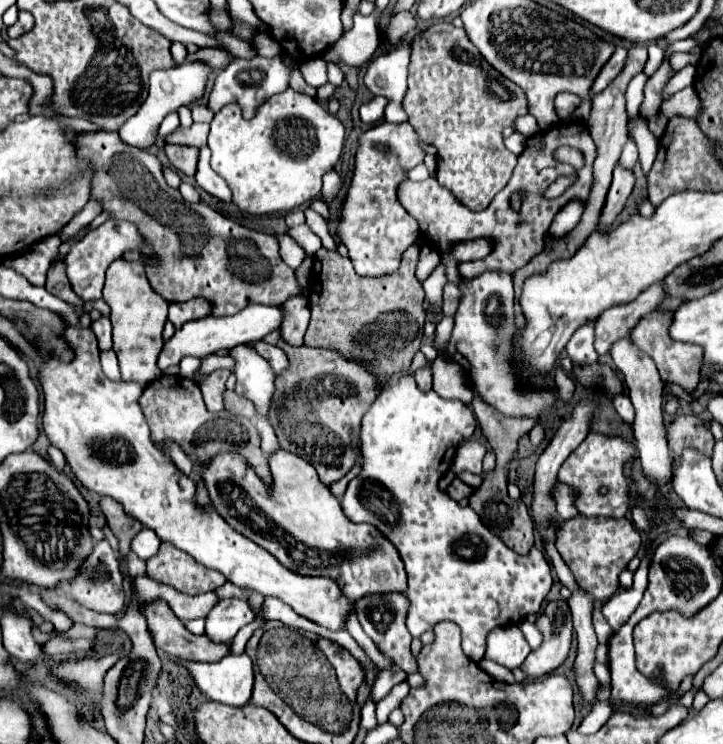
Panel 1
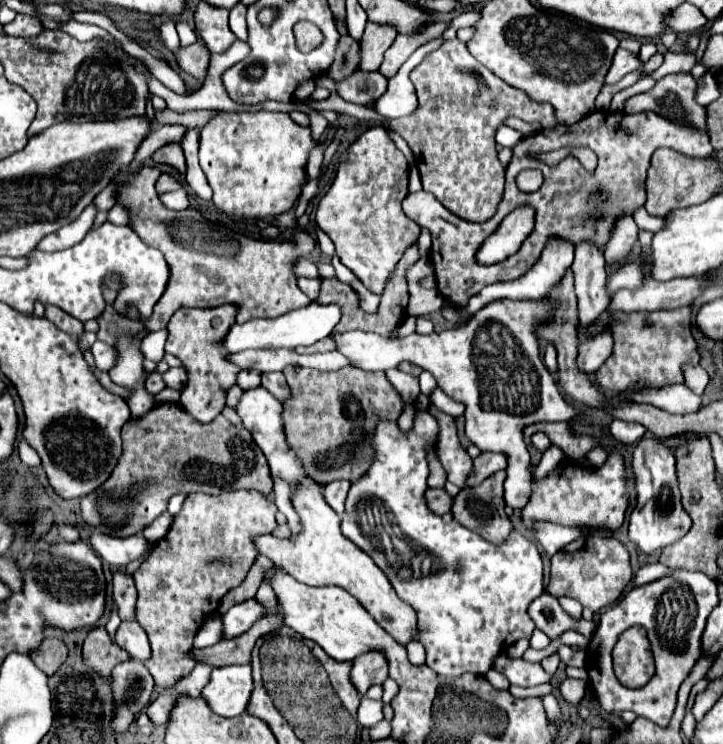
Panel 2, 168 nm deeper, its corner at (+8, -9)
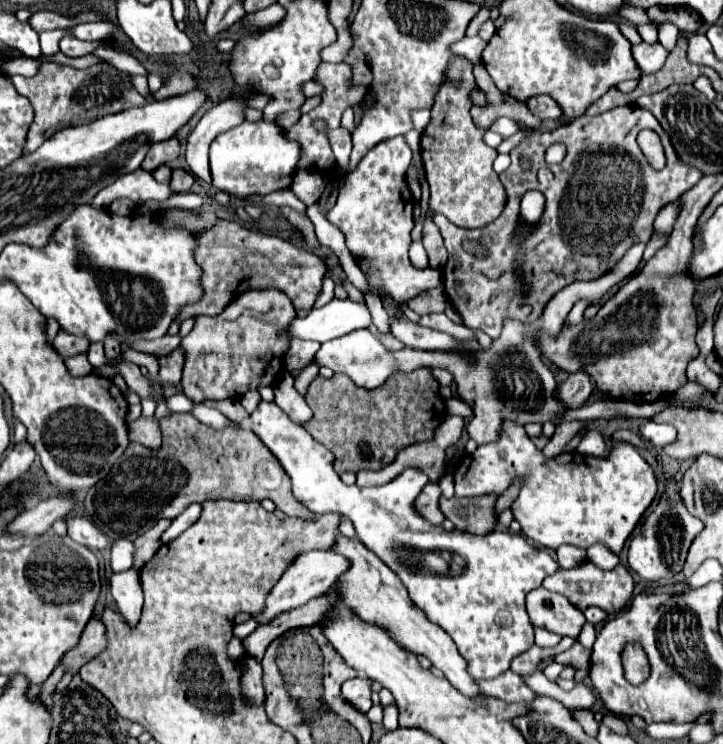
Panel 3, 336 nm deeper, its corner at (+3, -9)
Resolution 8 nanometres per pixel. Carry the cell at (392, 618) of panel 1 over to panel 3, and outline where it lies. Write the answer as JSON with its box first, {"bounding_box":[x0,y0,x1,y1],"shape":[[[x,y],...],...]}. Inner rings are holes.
{"bounding_box":[341,679,371,713],"shape":[[[349,679],[341,687],[341,697],[345,703],[353,705],[359,713],[367,713],[371,709],[371,679]]]}

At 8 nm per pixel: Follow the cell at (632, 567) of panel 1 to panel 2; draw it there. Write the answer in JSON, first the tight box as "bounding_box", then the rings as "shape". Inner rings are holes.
{"bounding_box":[632,562,669,586],"shape":[[[659,562],[641,566],[632,579],[635,586],[644,585],[669,574],[668,568]]]}

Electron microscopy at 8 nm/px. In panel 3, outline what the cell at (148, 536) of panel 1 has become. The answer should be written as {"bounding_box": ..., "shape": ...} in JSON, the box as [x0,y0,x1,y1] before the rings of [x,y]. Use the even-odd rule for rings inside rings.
{"bounding_box":[67,517,113,551],"shape":[[[69,517],[67,519],[67,535],[91,551],[99,551],[99,549],[113,545],[113,541],[109,537],[101,535],[101,531],[85,517]]]}

